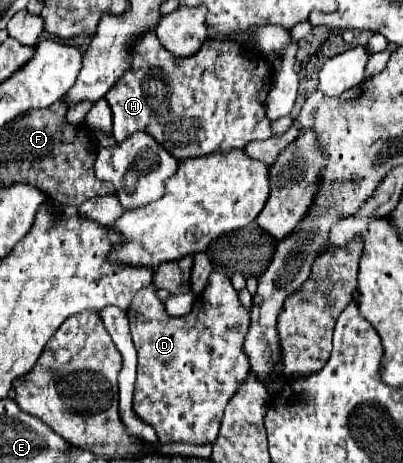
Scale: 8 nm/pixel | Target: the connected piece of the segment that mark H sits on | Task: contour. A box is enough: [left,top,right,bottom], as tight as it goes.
[105,31,273,161]

